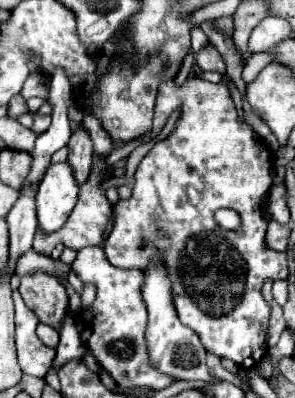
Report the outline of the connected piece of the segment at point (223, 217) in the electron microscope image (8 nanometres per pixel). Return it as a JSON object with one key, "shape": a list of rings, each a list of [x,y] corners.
{"shape":[[[219,210],[215,214],[215,220],[225,230],[237,230],[241,226],[241,216],[235,210]]]}

